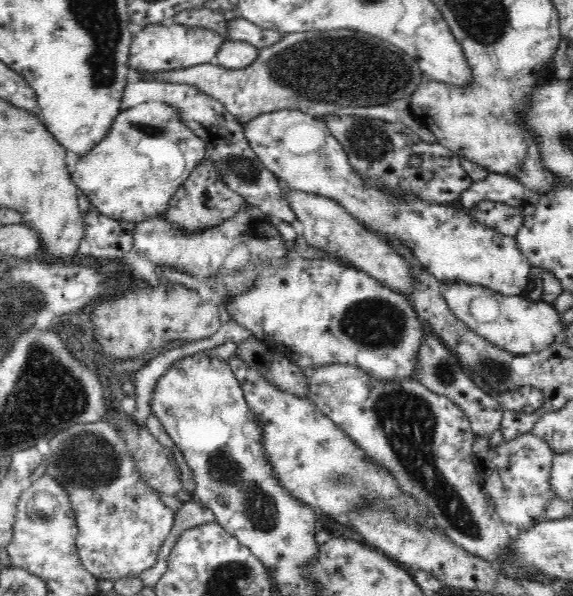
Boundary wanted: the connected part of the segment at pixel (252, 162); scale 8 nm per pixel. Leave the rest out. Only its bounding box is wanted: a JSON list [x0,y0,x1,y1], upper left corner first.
[120,80,296,223]

